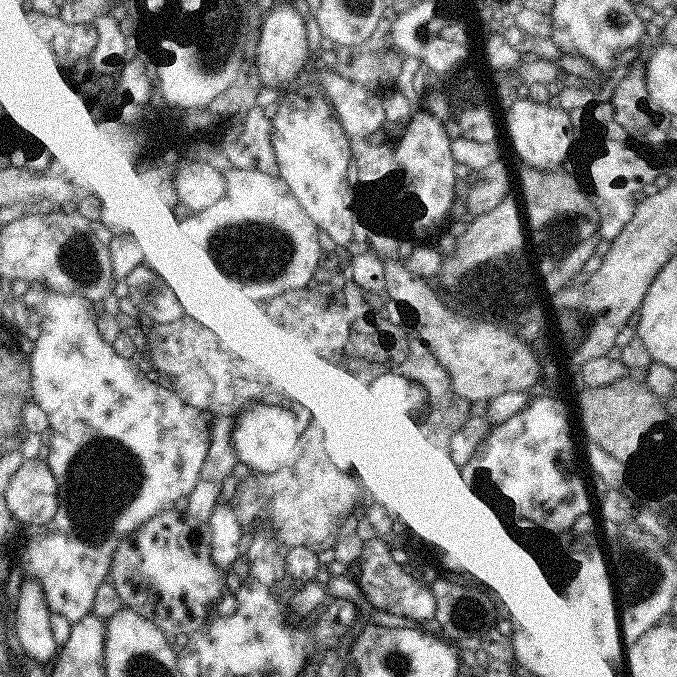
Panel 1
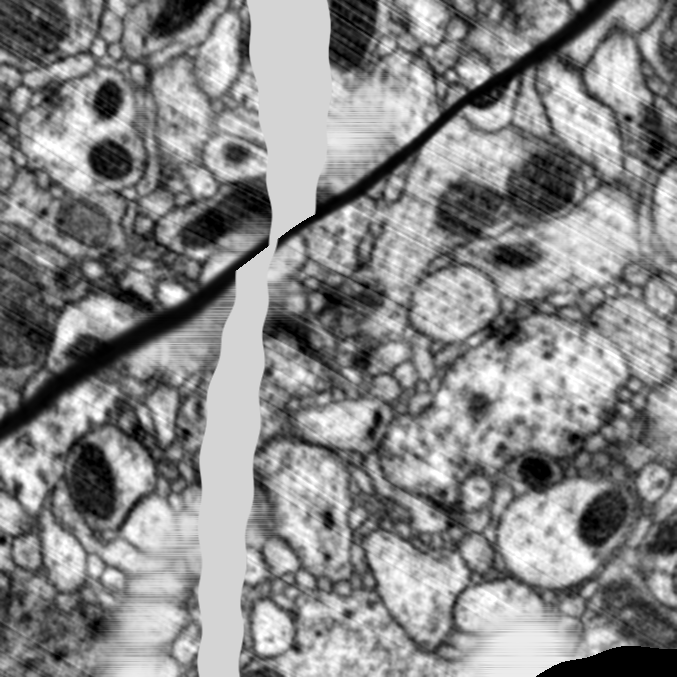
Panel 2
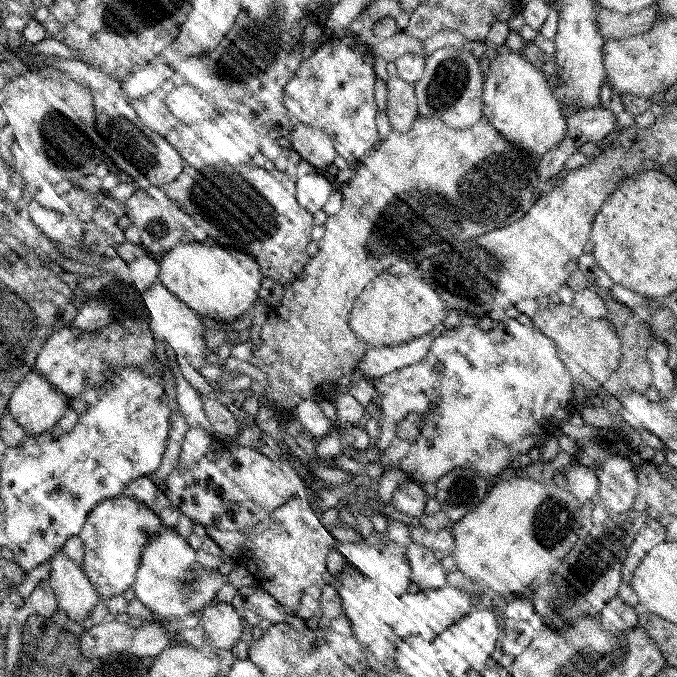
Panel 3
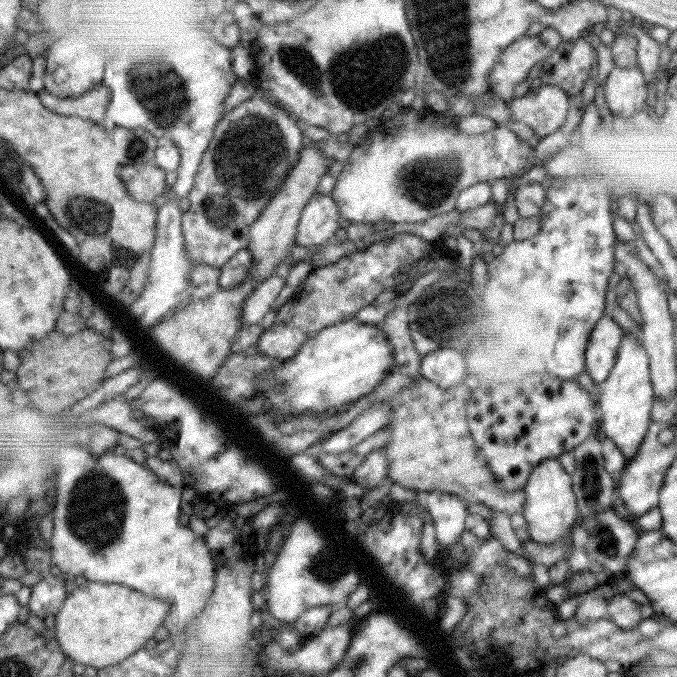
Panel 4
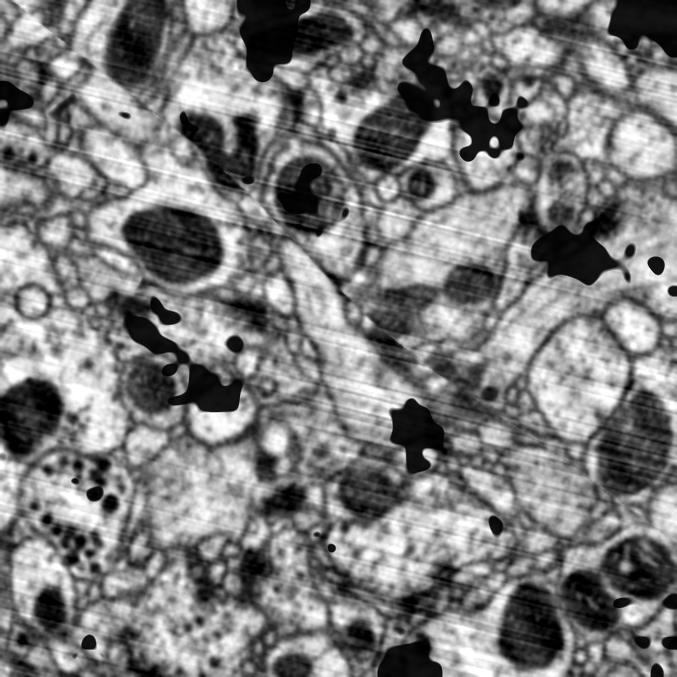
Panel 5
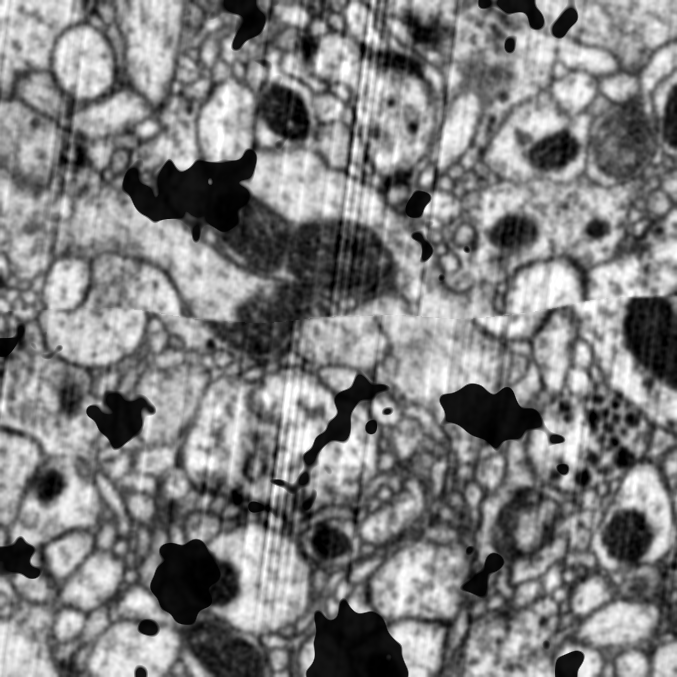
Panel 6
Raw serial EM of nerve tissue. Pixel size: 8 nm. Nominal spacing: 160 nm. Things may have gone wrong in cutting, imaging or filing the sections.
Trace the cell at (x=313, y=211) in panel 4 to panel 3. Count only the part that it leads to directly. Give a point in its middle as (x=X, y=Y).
(x=314, y=191)

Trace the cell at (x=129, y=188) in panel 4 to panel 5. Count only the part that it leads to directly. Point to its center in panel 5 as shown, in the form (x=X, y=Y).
(x=397, y=219)

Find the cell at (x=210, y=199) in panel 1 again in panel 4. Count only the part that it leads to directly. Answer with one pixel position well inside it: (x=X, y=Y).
(x=511, y=69)

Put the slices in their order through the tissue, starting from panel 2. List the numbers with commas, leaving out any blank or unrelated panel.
2, 3, 6, 1, 5, 4

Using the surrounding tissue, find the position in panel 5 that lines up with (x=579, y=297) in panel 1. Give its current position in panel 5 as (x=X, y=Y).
(x=471, y=352)

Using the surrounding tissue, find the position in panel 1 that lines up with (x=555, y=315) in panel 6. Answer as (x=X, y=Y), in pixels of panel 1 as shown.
(x=208, y=451)

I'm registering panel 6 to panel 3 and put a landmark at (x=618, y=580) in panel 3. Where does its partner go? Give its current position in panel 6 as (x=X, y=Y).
(x=173, y=648)

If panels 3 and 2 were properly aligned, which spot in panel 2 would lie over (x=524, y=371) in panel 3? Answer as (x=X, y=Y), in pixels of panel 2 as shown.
(x=593, y=359)

